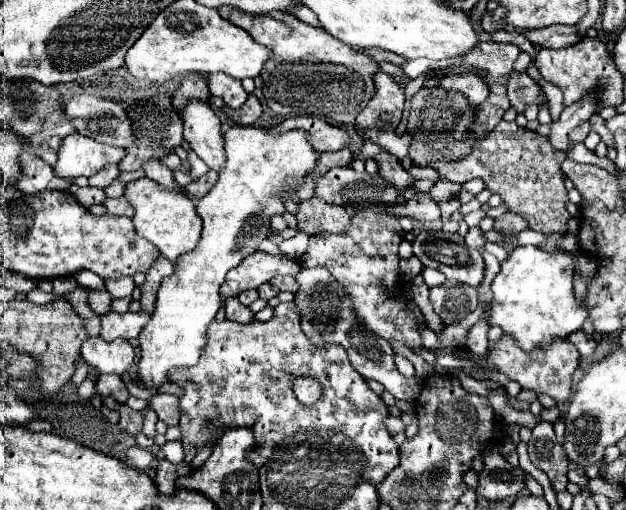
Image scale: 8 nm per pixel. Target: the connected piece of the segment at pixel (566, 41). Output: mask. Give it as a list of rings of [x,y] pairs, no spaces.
[[[547,27],[545,31],[527,31],[525,37],[533,45],[541,47],[551,47],[551,49],[561,49],[577,43],[581,37],[577,35],[575,27]]]

